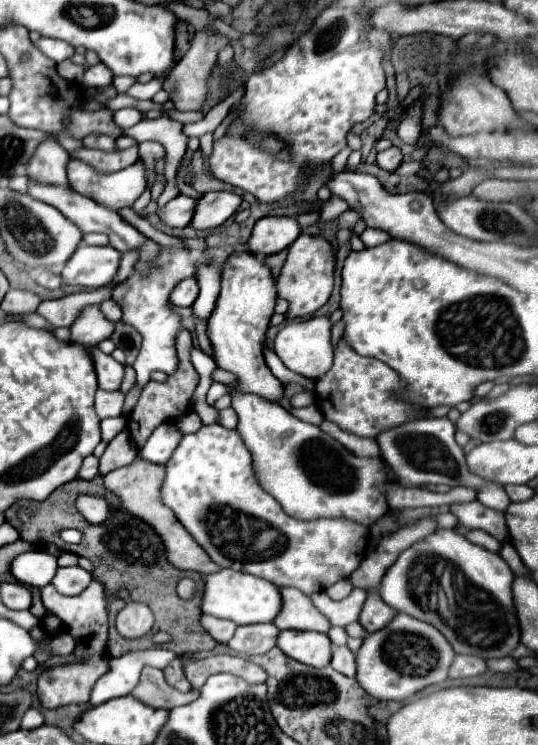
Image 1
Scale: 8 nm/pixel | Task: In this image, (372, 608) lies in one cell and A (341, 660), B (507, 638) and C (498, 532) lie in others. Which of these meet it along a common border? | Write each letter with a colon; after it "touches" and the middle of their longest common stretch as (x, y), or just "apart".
A: apart
B: touches (385, 602)
C: apart

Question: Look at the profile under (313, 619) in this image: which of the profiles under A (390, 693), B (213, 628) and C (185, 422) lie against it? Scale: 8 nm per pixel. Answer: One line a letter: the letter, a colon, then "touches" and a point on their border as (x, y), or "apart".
A: apart
B: apart
C: apart

